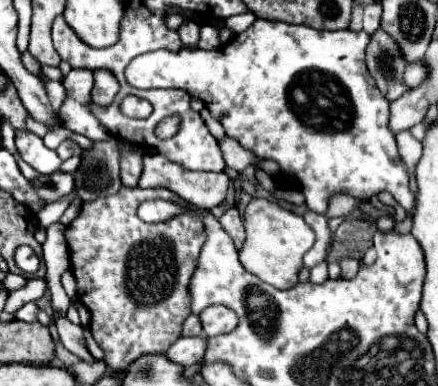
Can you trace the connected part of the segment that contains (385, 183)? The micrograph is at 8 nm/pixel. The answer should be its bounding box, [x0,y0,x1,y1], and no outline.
[125,20,415,214]

